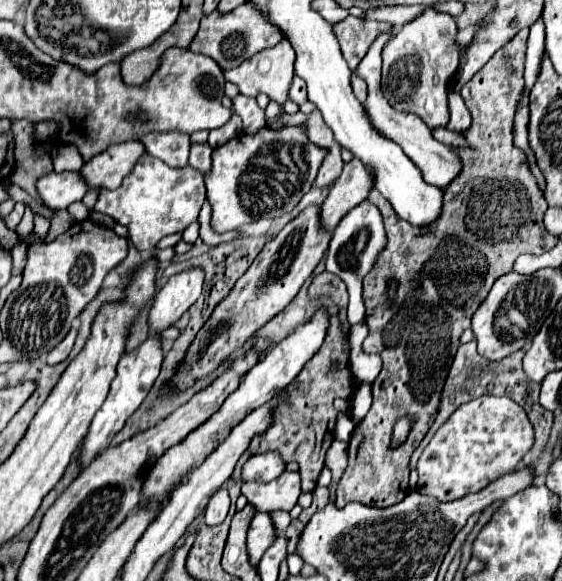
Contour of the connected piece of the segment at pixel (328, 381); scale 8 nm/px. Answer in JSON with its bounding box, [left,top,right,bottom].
[248,315,356,493]

